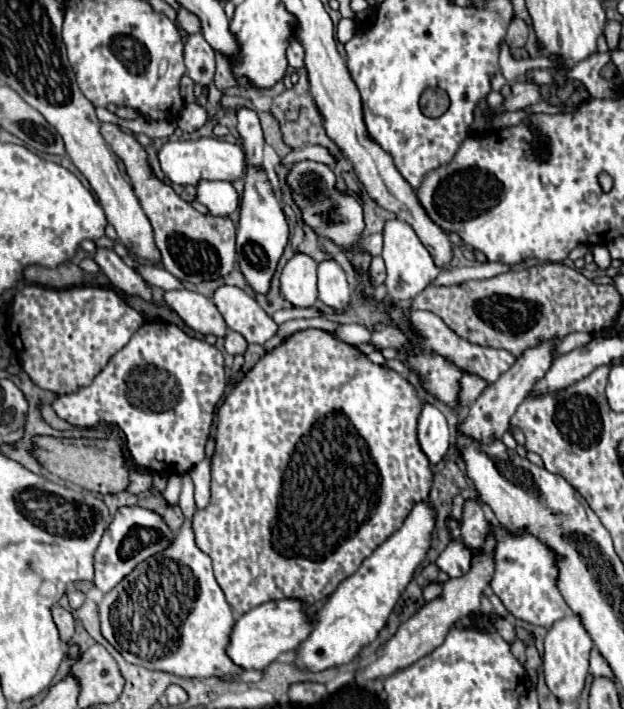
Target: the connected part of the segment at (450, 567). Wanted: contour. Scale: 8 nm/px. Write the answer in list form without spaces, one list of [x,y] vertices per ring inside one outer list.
[[[454,542],[448,544],[448,548],[436,560],[438,568],[444,570],[450,578],[464,576],[470,570],[470,562],[472,562],[470,552],[466,552],[466,548],[462,548],[462,544],[454,544]]]

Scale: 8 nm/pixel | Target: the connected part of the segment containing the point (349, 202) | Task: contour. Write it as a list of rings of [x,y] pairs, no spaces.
[[[302,160],[296,162],[288,176],[286,176],[286,184],[292,192],[292,200],[294,204],[300,208],[302,212],[302,222],[314,230],[314,234],[318,238],[326,238],[332,240],[334,244],[338,244],[342,250],[352,252],[350,262],[356,268],[356,292],[358,296],[366,302],[366,304],[378,304],[374,302],[372,294],[368,290],[372,290],[370,286],[370,262],[372,256],[360,246],[360,236],[364,232],[364,210],[362,204],[356,200],[356,196],[352,196],[350,192],[342,192],[336,188],[336,176],[334,172],[320,162],[312,162],[312,160]]]

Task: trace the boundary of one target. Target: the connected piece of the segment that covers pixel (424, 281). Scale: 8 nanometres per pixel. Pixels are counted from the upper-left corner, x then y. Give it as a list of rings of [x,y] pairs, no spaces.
[[[390,220],[384,226],[382,258],[386,262],[386,272],[388,272],[388,278],[386,278],[388,300],[412,300],[424,288],[434,284],[434,280],[441,270],[434,264],[428,250],[424,250],[424,244],[420,242],[420,238],[412,230],[412,226],[408,226],[406,222],[400,222],[400,220]]]

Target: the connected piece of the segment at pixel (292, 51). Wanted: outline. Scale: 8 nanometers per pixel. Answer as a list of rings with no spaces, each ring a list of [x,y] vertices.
[[[294,38],[290,42],[290,46],[288,46],[288,64],[294,70],[304,68],[304,52],[302,52],[302,46],[298,44],[298,40],[294,40]]]

